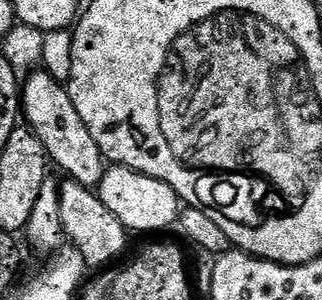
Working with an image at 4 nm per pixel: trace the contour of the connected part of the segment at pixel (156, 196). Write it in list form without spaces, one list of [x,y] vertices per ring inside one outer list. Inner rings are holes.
[[[122,164],[106,167],[99,185],[101,201],[123,222],[130,233],[161,232],[178,223],[183,201],[175,194],[175,190],[166,180],[156,180],[134,168],[125,168]]]

